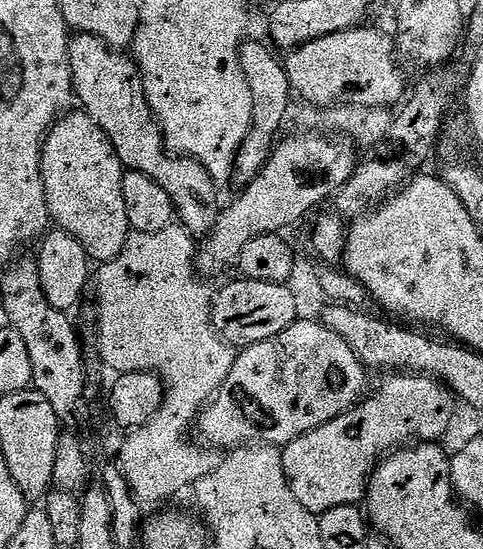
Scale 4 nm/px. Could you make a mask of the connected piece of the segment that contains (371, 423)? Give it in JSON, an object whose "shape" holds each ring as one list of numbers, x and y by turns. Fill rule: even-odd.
{"shape":[[393,374,381,384,381,389,372,396,366,395,360,404,339,418,295,438,284,445,285,473,291,490,309,512,320,514,335,510,335,506,357,506,364,501,369,490,369,477,386,454,400,449,413,441,437,442,453,420,455,397,440,380,427,375]]}

